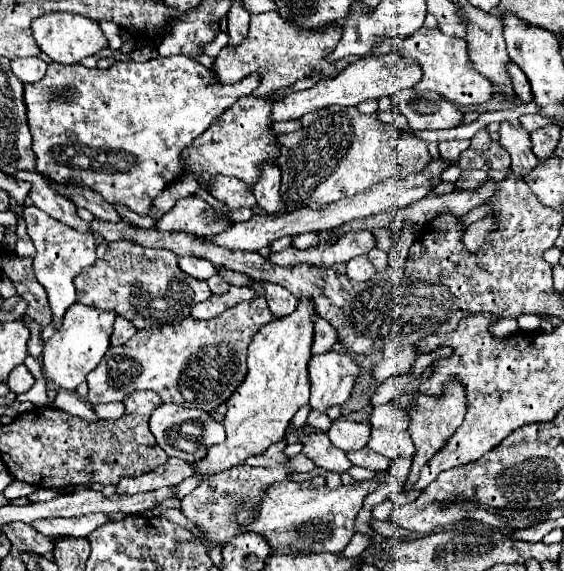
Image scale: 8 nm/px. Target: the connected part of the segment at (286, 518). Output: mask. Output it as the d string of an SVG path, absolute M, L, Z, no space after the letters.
M389 470L377 472L375 478L369 480L361 480L355 484L341 484L339 488L303 488L303 484L297 482L275 482L267 488L263 502L261 502L261 510L257 520L249 526L249 530L263 534L271 548L281 548L283 554L287 554L289 550L309 550L309 552L341 552L351 536L355 534L353 530L353 522L357 512L363 506L363 500L367 494L375 492L379 488L379 484L387 482L389 478Z

